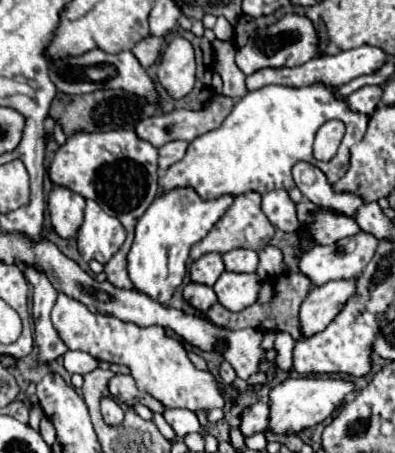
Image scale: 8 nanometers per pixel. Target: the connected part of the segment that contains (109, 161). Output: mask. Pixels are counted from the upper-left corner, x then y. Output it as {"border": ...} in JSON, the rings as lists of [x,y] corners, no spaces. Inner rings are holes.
{"border":[[[113,129],[103,133],[73,133],[57,149],[55,159],[49,167],[49,177],[55,185],[63,185],[71,191],[77,191],[85,199],[93,199],[105,213],[117,217],[125,231],[127,239],[123,247],[105,263],[107,281],[121,289],[133,289],[133,283],[127,273],[127,253],[133,243],[133,231],[137,219],[147,211],[159,191],[157,175],[157,149],[137,137],[133,129]]]}

